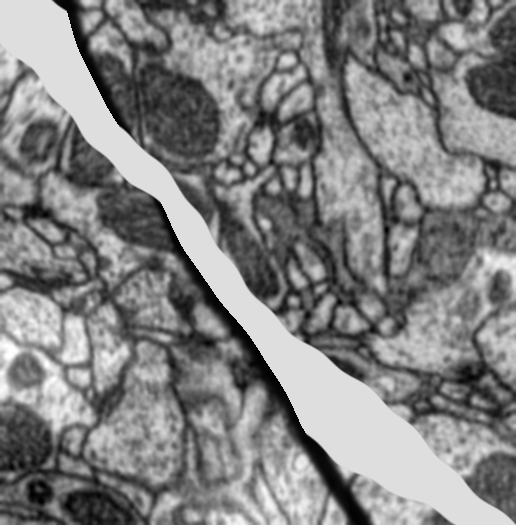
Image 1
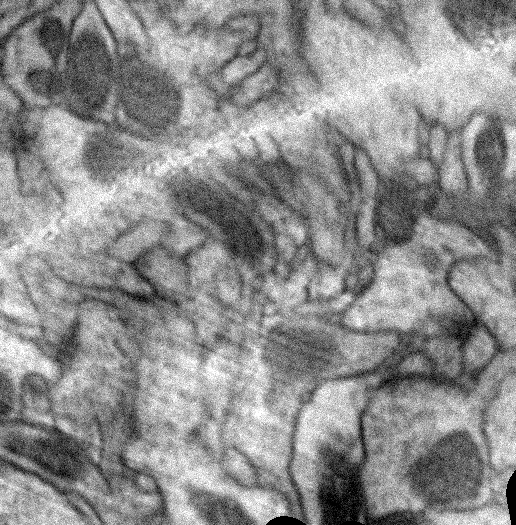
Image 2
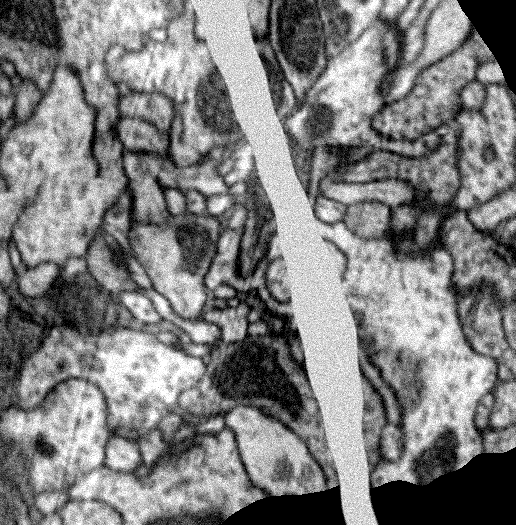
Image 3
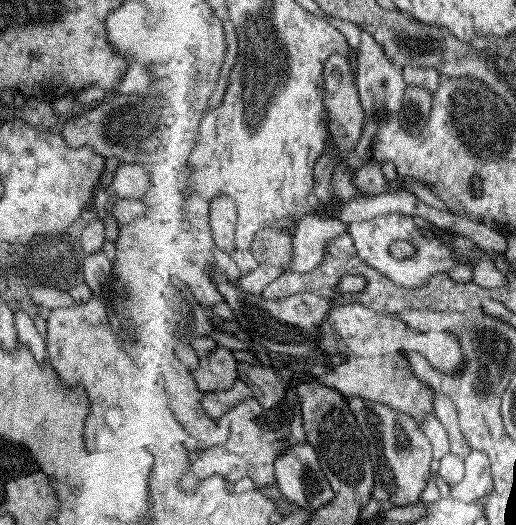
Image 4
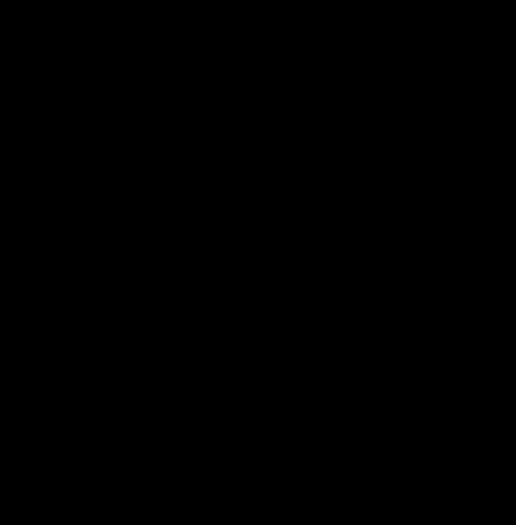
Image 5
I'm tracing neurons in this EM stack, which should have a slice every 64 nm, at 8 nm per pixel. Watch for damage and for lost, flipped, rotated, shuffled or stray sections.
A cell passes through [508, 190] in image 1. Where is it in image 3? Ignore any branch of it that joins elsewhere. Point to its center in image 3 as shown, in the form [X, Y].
[1, 264]

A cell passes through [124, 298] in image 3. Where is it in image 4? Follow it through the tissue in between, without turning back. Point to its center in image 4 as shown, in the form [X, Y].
[92, 240]

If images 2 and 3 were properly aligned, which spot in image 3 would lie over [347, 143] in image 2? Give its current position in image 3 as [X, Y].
[104, 230]

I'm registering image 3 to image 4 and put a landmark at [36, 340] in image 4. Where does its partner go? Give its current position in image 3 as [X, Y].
[5, 248]

